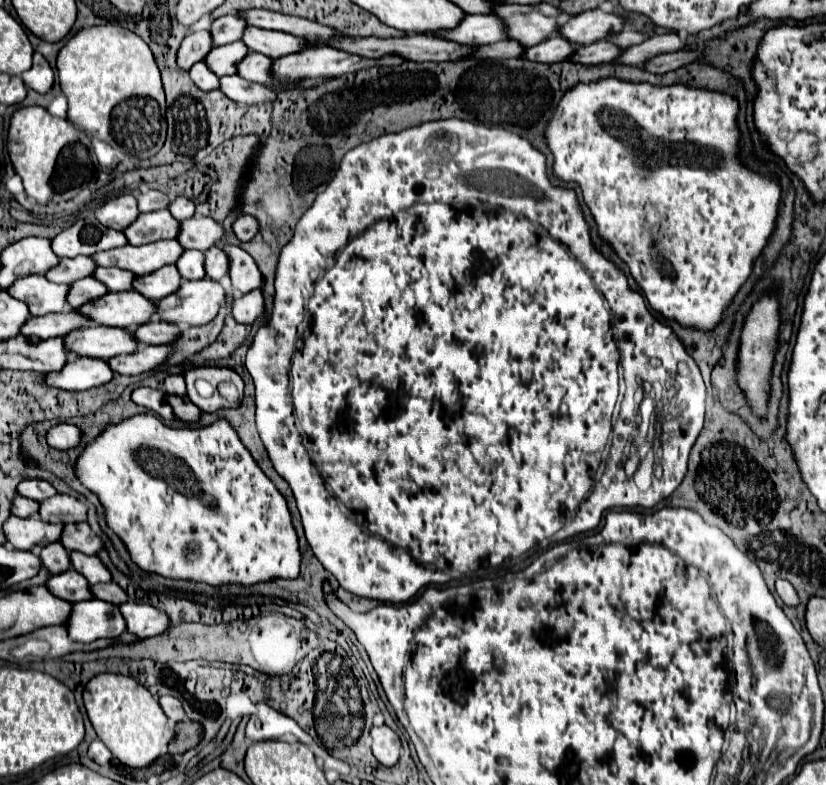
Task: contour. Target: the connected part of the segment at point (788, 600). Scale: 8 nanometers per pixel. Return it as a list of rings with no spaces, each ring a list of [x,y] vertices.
[[[777,580],[775,582],[775,590],[777,590],[777,594],[779,594],[779,598],[787,604],[787,606],[795,606],[799,600],[797,600],[797,592],[795,592],[795,588],[791,586],[791,582],[787,582],[787,580]]]

